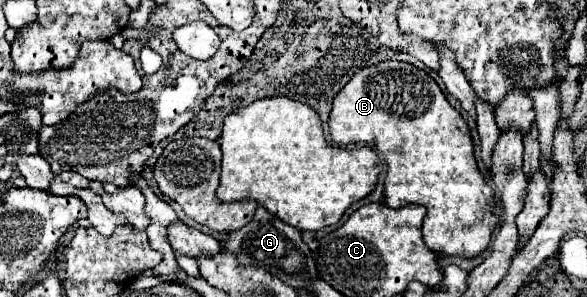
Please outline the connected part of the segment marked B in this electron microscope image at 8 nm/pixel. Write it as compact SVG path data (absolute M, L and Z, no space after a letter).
M385 60L357 72L333 98L329 114L329 134L335 144L375 144L387 162L385 204L401 208L405 204L421 204L427 208L423 218L423 242L437 254L459 254L473 258L490 245L491 232L499 218L493 214L493 190L483 180L475 156L469 128L463 116L447 102L437 82L421 68Z

